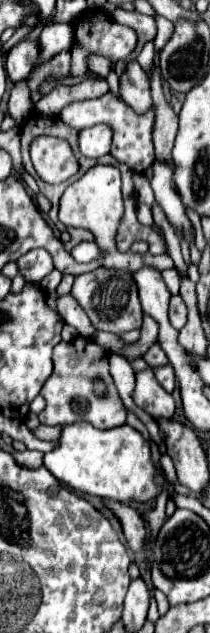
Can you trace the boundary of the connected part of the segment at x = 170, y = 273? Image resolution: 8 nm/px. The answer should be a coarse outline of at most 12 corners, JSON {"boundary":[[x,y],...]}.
{"boundary":[[175,268],[163,270],[163,280],[167,288],[179,292],[179,274]]}

